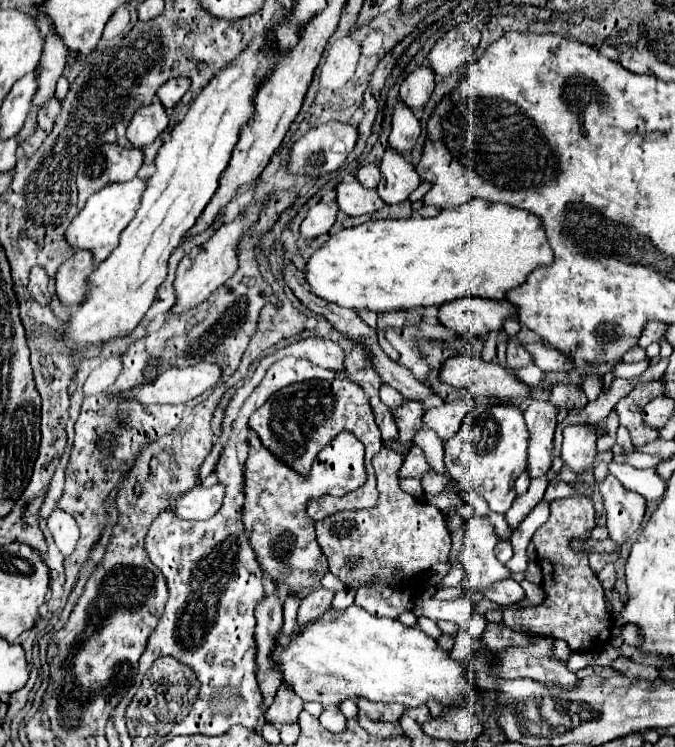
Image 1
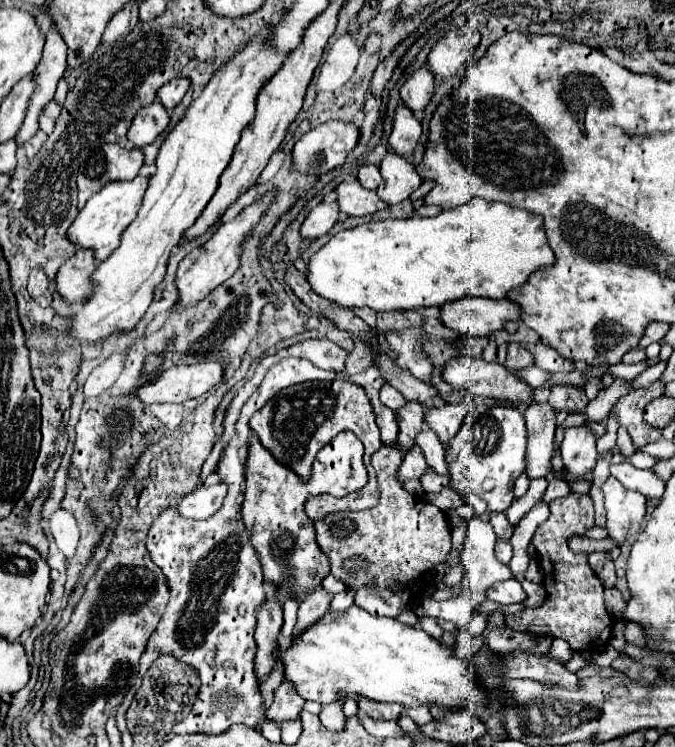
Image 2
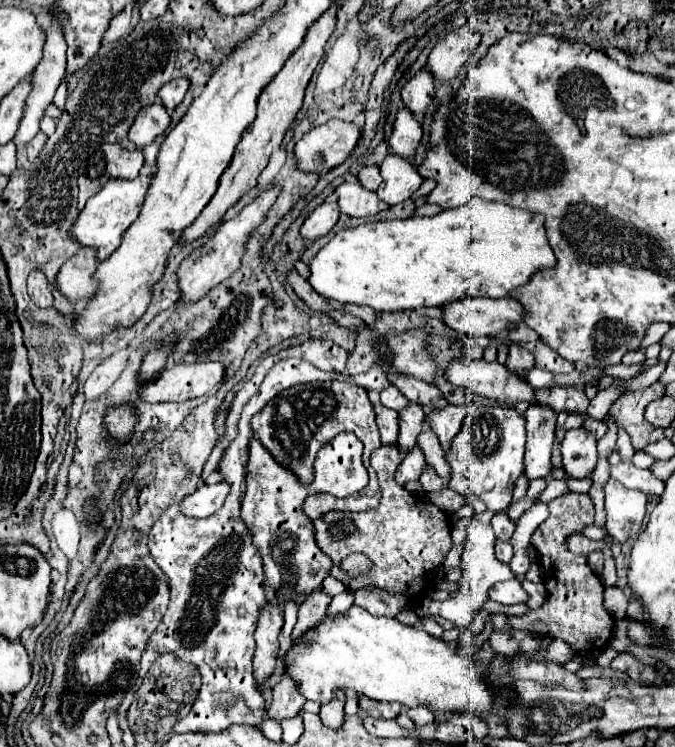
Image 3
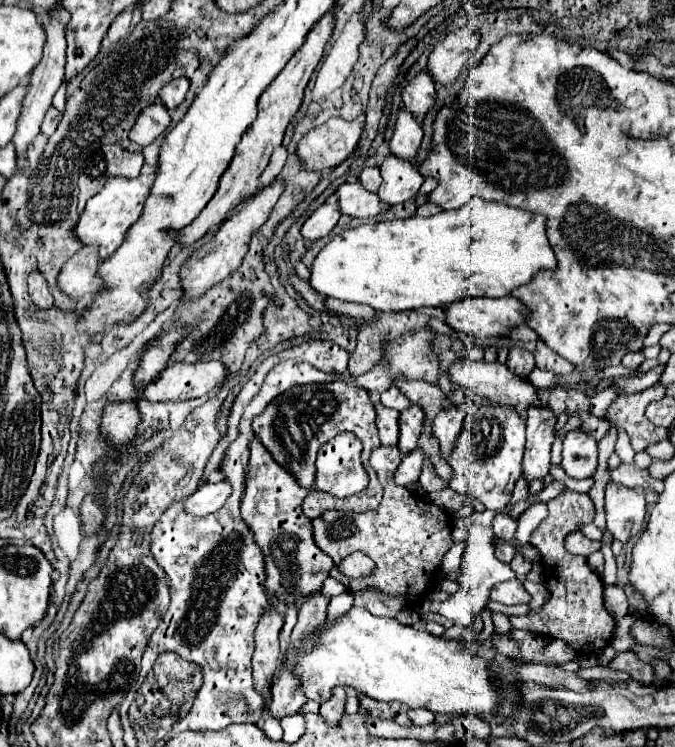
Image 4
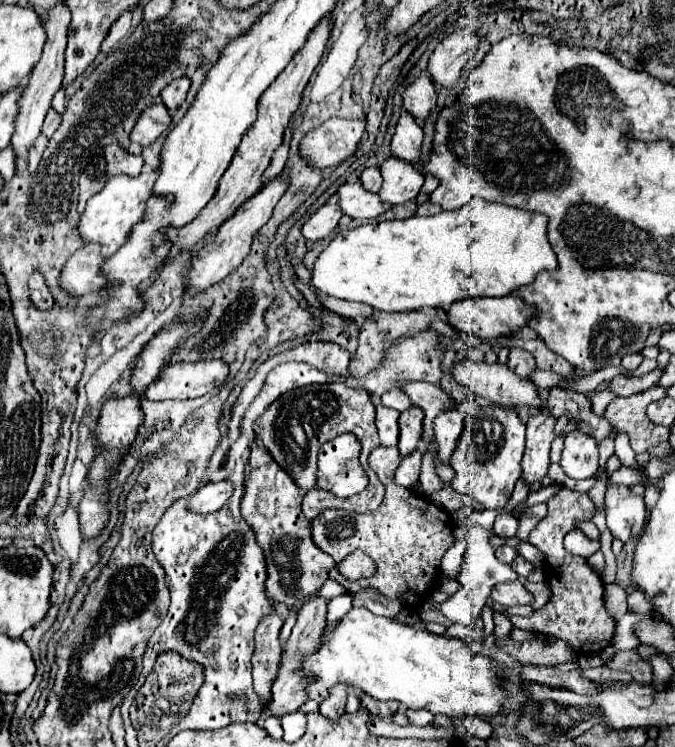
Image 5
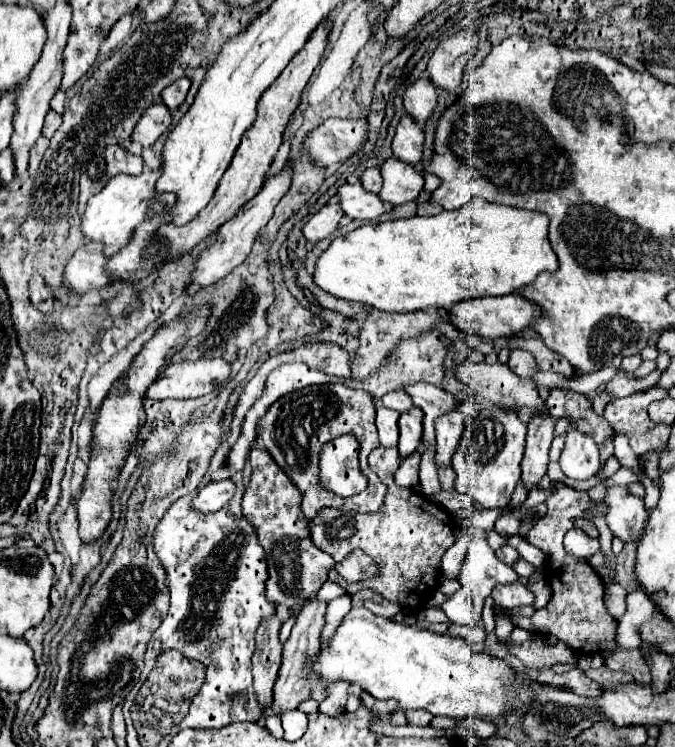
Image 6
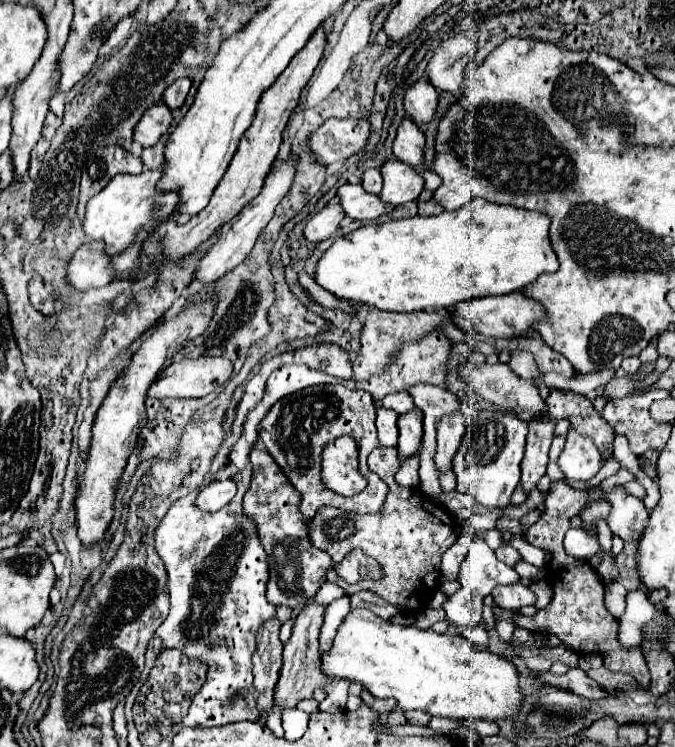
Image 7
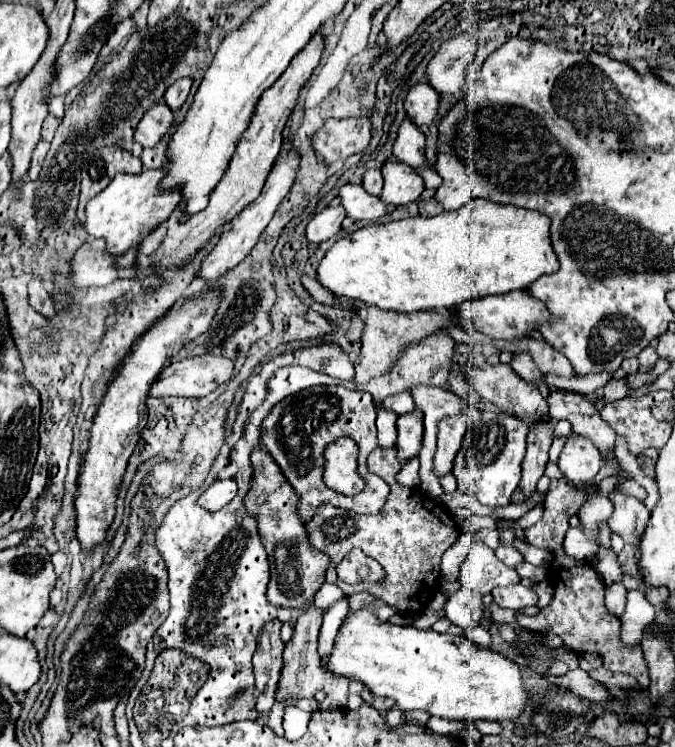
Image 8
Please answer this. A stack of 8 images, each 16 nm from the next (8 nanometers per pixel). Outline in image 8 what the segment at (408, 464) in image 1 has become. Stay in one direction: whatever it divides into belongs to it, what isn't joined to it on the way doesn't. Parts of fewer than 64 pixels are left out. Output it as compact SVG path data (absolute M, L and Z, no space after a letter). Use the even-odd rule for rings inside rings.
M418 456L410 458L408 462L402 464L400 468L400 474L396 474L396 480L404 486L418 486L420 484L420 478L418 478Z

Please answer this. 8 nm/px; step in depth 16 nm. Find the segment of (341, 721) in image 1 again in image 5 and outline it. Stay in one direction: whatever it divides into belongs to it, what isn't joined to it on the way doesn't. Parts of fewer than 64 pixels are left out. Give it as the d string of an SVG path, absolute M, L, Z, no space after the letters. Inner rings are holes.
M337 684L330 689L330 696L320 704L319 712L330 720L337 720L345 713L347 684Z

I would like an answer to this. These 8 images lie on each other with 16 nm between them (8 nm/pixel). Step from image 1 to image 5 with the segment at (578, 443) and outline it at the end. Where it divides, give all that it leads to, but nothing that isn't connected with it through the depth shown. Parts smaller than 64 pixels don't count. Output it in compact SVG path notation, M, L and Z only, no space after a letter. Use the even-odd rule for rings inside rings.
M574 430L564 438L564 450L560 460L562 470L576 480L592 478L598 470L598 446L592 436Z

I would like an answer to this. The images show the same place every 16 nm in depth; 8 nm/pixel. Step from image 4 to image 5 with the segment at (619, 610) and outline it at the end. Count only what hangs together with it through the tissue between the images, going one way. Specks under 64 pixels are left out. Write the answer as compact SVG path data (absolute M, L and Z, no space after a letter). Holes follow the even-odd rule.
M616 583L605 585L605 607L616 621L620 620L628 609L624 588Z

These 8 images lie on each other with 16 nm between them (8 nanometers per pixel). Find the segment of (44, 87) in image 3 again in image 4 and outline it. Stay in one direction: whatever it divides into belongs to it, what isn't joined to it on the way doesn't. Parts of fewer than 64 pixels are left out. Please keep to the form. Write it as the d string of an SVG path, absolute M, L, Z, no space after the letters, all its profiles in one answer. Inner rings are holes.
M56 8L54 12L50 12L50 26L46 28L46 44L44 44L44 56L42 60L38 62L38 66L34 68L34 72L30 74L30 92L28 96L24 98L24 112L20 116L20 124L18 124L18 130L16 130L16 136L12 138L14 146L16 146L16 152L18 154L26 154L26 148L28 144L36 138L36 134L40 132L40 124L42 124L42 118L48 110L48 106L52 104L52 98L56 94L56 88L62 84L64 80L64 66L66 66L66 38L64 38L64 26L68 22L68 12L64 12L64 8Z

